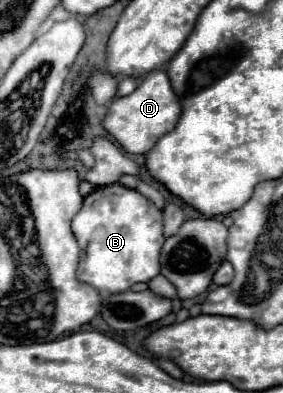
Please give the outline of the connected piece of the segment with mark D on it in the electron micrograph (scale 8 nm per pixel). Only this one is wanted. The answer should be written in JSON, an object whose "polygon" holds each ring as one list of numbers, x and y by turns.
{"polygon":[[157,69,149,73,131,95,111,101,111,105,107,107,107,115,103,119,103,127,121,143,121,147,127,153,137,155,151,151,157,139,177,125,179,115,181,103,171,87,171,81,163,69]]}

